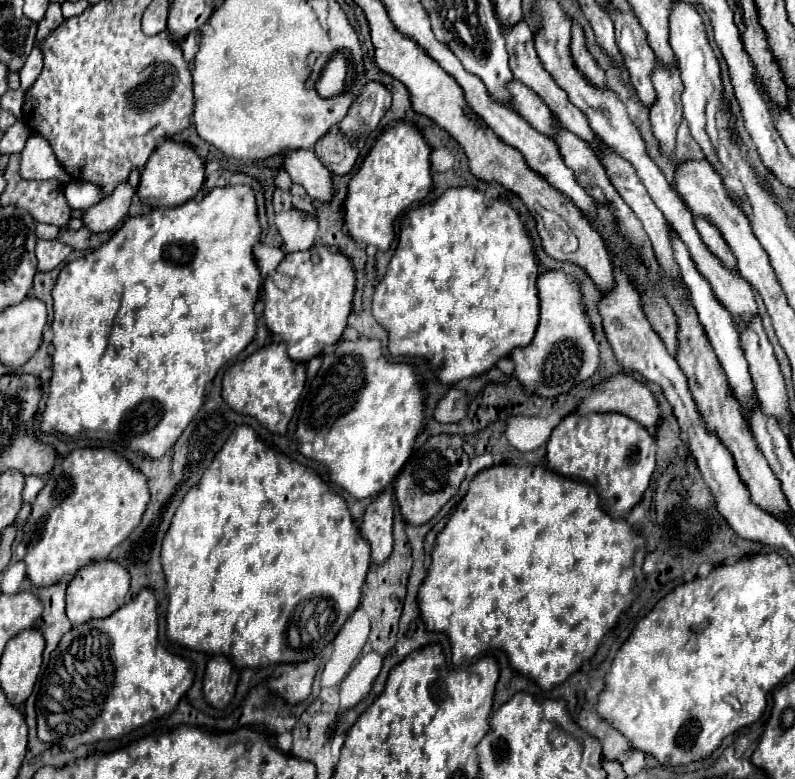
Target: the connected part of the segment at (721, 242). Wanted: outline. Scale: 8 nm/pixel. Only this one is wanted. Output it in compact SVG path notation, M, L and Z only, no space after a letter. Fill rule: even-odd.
M696 216L696 228L698 228L704 244L712 250L712 254L716 254L728 268L736 268L736 258L734 258L732 250L728 248L726 240L722 238L720 230L716 228L716 224L712 224L710 220L706 220L702 216Z

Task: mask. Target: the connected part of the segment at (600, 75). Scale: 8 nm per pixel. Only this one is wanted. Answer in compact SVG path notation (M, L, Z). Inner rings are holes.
M572 20L572 44L570 44L570 52L574 56L574 62L578 66L578 70L596 86L604 86L604 70L596 64L596 60L592 58L592 54L586 48L586 36L582 30L582 24L578 20Z

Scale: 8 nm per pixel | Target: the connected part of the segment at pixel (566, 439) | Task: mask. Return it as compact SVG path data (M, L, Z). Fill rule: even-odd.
M572 412L560 420L548 440L548 468L574 480L584 480L600 492L602 508L612 516L626 516L642 500L656 468L656 440L636 420L624 414Z

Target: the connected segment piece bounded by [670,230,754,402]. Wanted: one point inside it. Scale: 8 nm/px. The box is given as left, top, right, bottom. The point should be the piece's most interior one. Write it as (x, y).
(718, 326)

